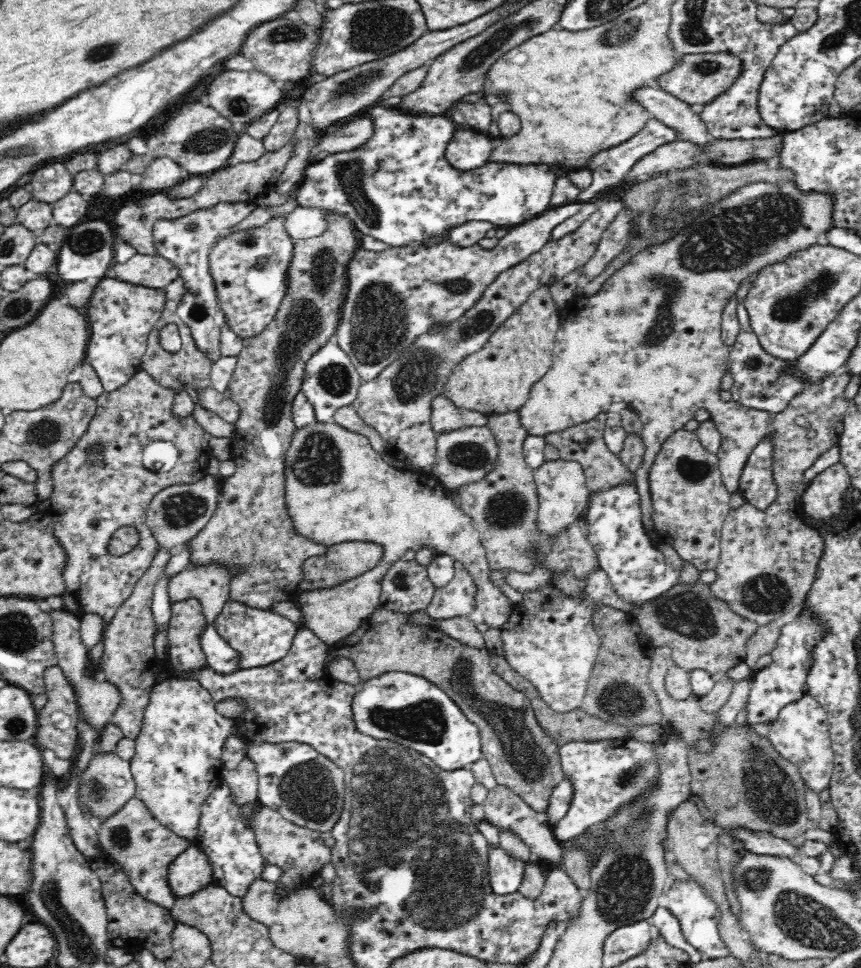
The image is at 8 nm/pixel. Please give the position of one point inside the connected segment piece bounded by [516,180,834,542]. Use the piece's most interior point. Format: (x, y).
(651, 336)

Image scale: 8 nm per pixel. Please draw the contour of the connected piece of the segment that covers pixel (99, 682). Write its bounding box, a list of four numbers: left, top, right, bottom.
[50,610,120,732]

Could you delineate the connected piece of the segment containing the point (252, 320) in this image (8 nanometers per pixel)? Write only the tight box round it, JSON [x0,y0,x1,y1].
[208,213,295,339]

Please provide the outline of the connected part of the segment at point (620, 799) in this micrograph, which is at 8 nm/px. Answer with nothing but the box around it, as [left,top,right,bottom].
[550,737,660,843]

